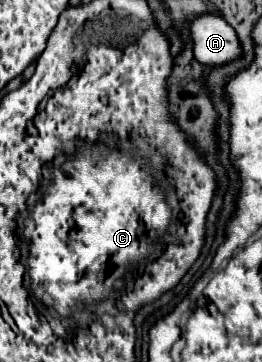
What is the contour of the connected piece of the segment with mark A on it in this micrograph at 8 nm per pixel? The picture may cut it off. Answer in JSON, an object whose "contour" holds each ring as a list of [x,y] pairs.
{"contour":[[[200,16],[190,24],[194,56],[204,66],[224,66],[242,58],[242,44],[236,30],[220,16]]]}

